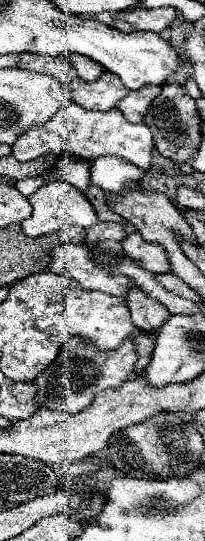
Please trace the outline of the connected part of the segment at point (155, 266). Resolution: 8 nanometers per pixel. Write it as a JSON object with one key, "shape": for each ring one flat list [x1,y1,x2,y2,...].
{"shape":[[138,232,128,234,126,240,122,242,122,246,124,246,124,252,132,260,142,264,142,268,146,268,148,272,152,272,152,274,170,272,170,260,168,260,166,250,156,242,144,242]]}

